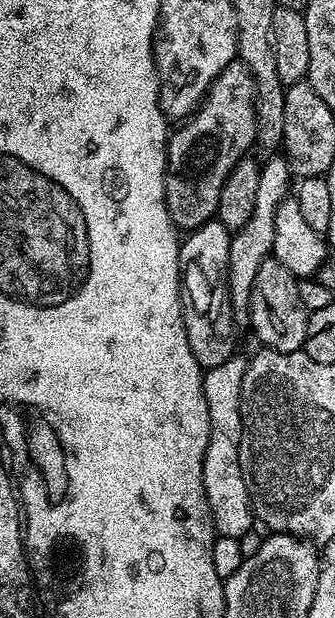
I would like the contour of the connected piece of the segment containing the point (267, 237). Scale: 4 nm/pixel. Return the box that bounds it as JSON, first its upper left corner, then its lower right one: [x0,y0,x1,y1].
[230,157,292,316]

